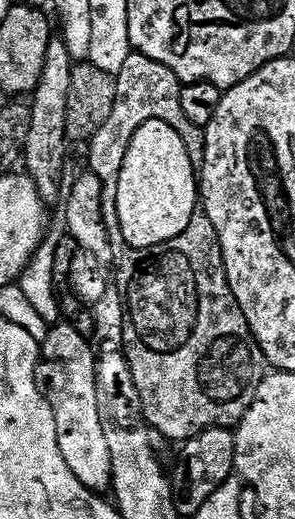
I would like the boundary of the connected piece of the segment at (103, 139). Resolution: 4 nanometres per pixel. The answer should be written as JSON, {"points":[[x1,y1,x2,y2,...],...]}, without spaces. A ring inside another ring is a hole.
{"points":[[132,51,128,59,124,59,124,67,116,75,116,97,112,107,112,115,99,127,100,135,92,135,90,142,89,172,96,174,103,183,114,183,118,179,118,168,126,154,126,148,130,145,132,135,144,123,152,119,160,119,168,123,180,135,180,139,186,138,184,122,190,117,185,113,181,103,181,91,183,82,178,80,176,74,164,63,156,63,156,59,148,59,144,54],[112,137,116,143,112,145]]}

